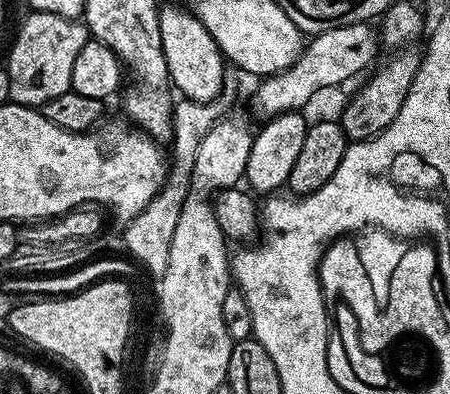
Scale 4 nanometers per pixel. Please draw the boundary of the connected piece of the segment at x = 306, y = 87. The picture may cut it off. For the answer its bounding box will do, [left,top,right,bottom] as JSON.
[253,22,379,119]

